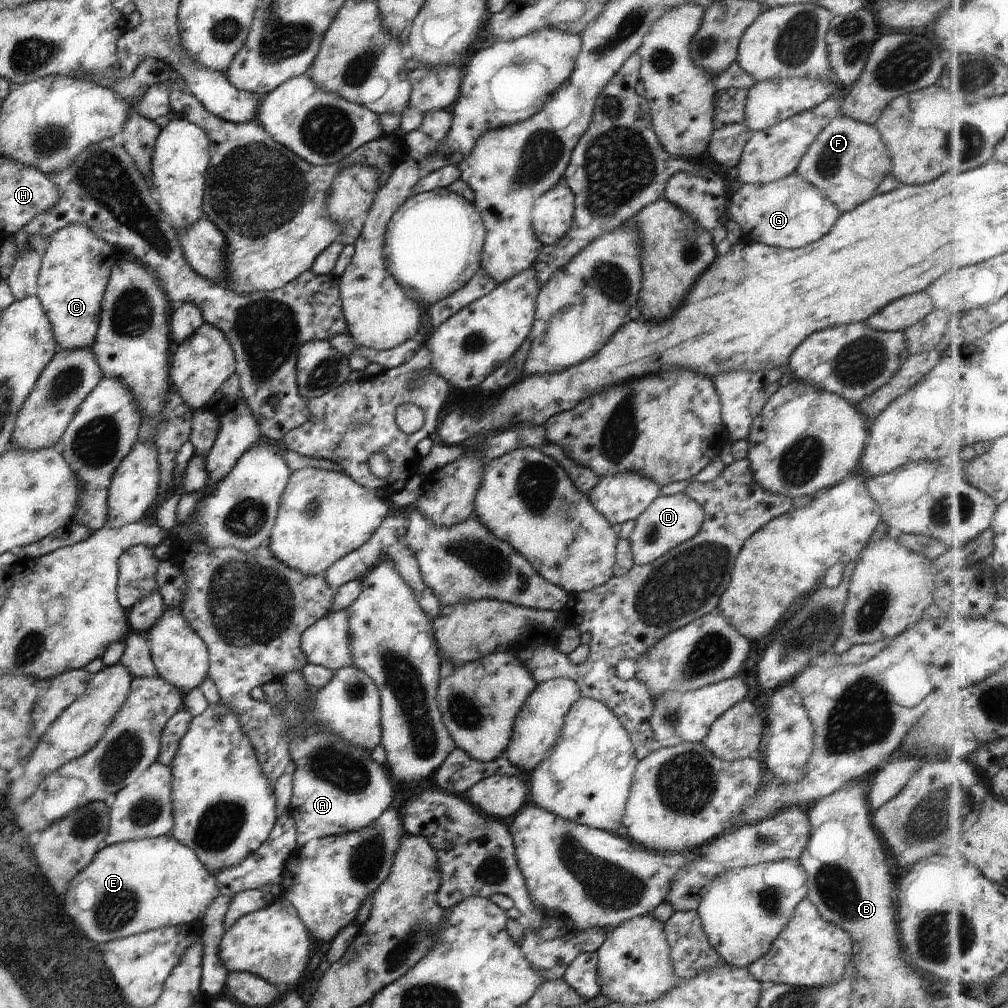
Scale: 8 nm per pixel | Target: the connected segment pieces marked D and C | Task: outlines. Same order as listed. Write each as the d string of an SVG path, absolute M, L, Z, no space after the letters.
M676 493L667 497L656 497L636 518L633 532L629 536L631 551L636 565L647 565L664 556L675 546L690 540L700 532L705 519L705 510L691 497Z
M85 224L65 226L51 236L41 260L37 297L62 350L90 349L94 344L100 320L100 303L111 266L120 255L117 245L99 239Z

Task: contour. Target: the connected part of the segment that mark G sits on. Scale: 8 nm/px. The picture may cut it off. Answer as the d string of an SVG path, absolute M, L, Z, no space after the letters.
M796 173L766 184L748 183L729 195L729 218L740 226L744 242L764 243L769 247L797 249L828 234L842 214L828 197Z

